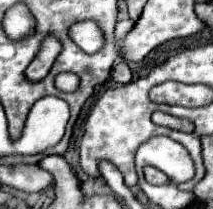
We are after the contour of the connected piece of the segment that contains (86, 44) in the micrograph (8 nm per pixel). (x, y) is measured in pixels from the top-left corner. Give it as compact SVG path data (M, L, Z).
M81 21L69 27L69 37L85 51L97 53L103 47L103 31L97 27L95 21Z

